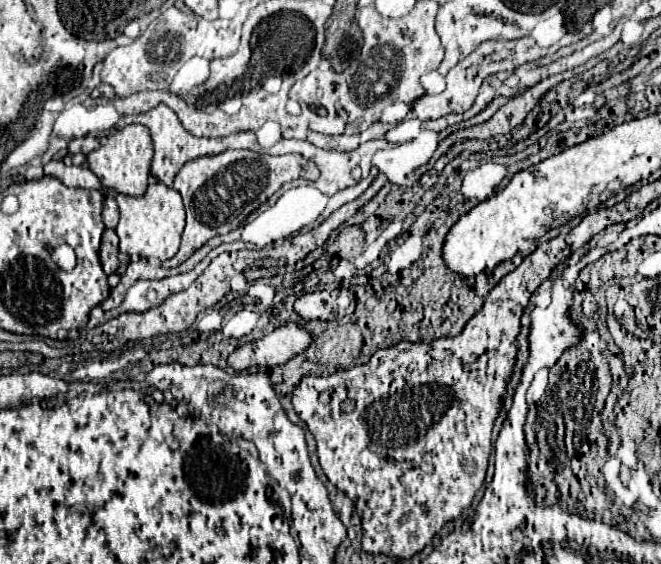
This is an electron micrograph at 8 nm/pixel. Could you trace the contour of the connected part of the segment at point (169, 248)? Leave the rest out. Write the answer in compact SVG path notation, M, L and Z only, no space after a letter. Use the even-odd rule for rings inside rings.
M151 181L149 189L141 197L131 195L117 195L119 203L119 251L127 255L139 255L139 257L155 257L159 261L171 259L179 251L179 239L185 227L185 209L179 193L161 181Z

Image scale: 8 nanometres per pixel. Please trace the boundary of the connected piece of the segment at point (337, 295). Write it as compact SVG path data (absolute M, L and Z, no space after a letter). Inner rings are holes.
M333 289L333 291L315 291L301 295L295 305L295 313L301 319L341 319L355 311L355 295L347 289Z

